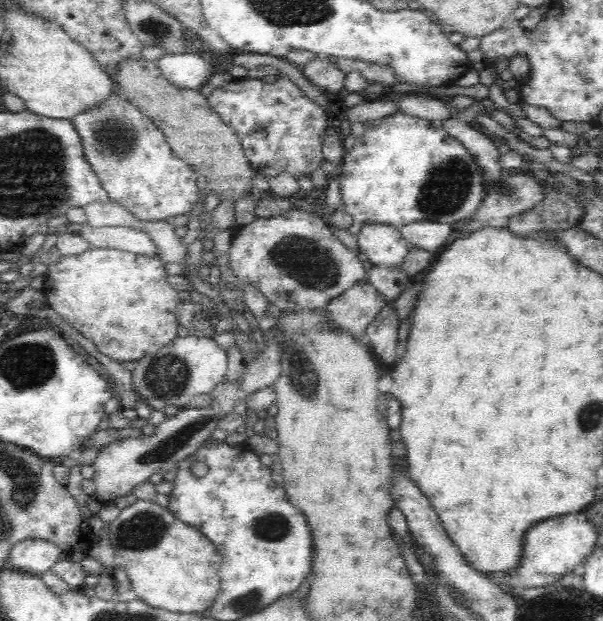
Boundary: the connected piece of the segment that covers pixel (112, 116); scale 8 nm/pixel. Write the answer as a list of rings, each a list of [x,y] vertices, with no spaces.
[[[111,93],[100,105],[81,112],[70,121],[79,133],[85,158],[99,177],[103,190],[111,201],[127,208],[135,218],[143,222],[165,220],[169,216],[189,215],[201,198],[195,171],[186,161],[176,157],[159,127],[134,104]]]

